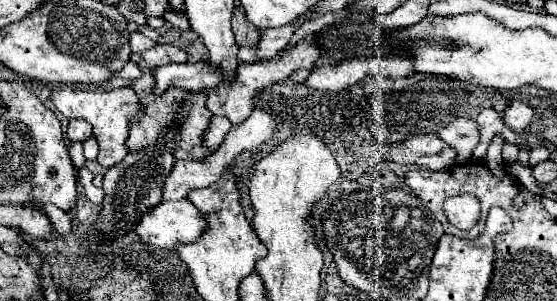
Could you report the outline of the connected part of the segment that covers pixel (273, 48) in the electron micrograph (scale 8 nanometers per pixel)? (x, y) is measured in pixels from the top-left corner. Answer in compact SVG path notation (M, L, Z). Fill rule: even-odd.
M293 21L289 25L267 29L255 49L249 49L249 47L239 49L239 61L261 61L261 59L277 55L291 41L291 37L301 25L303 21Z

